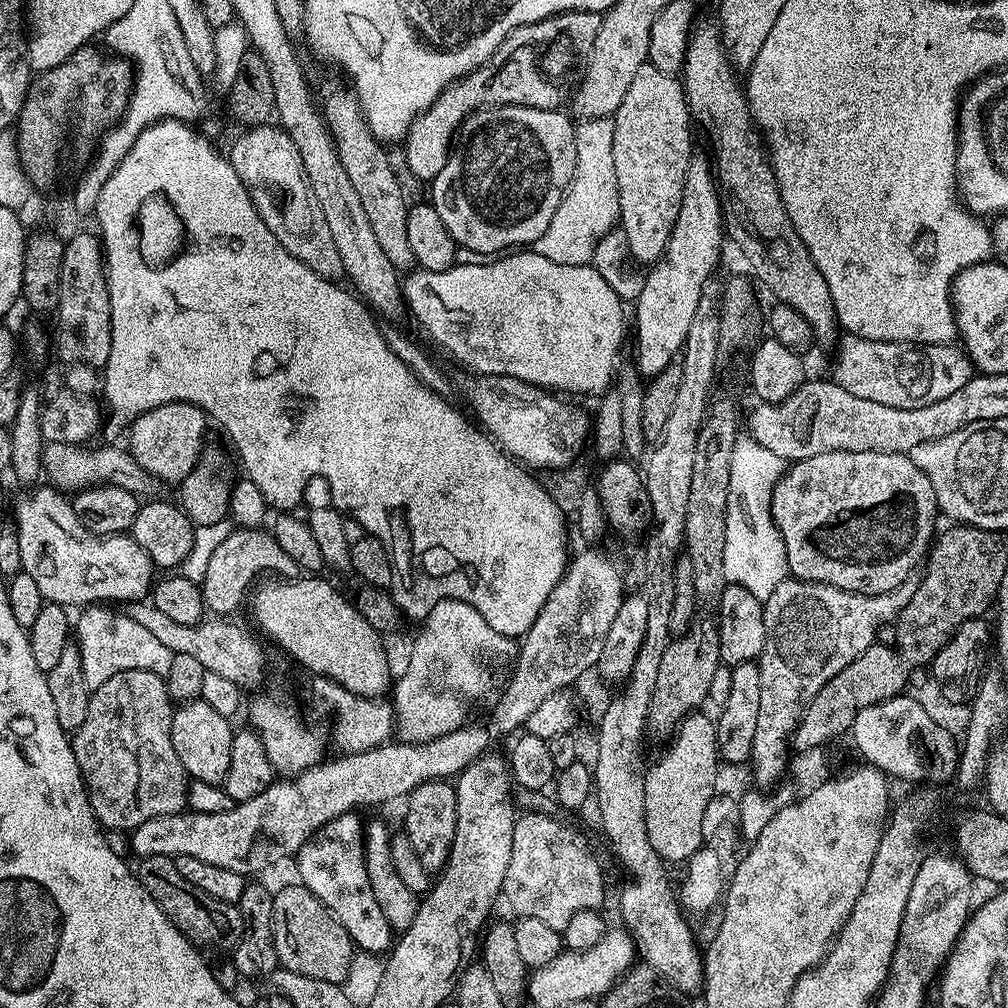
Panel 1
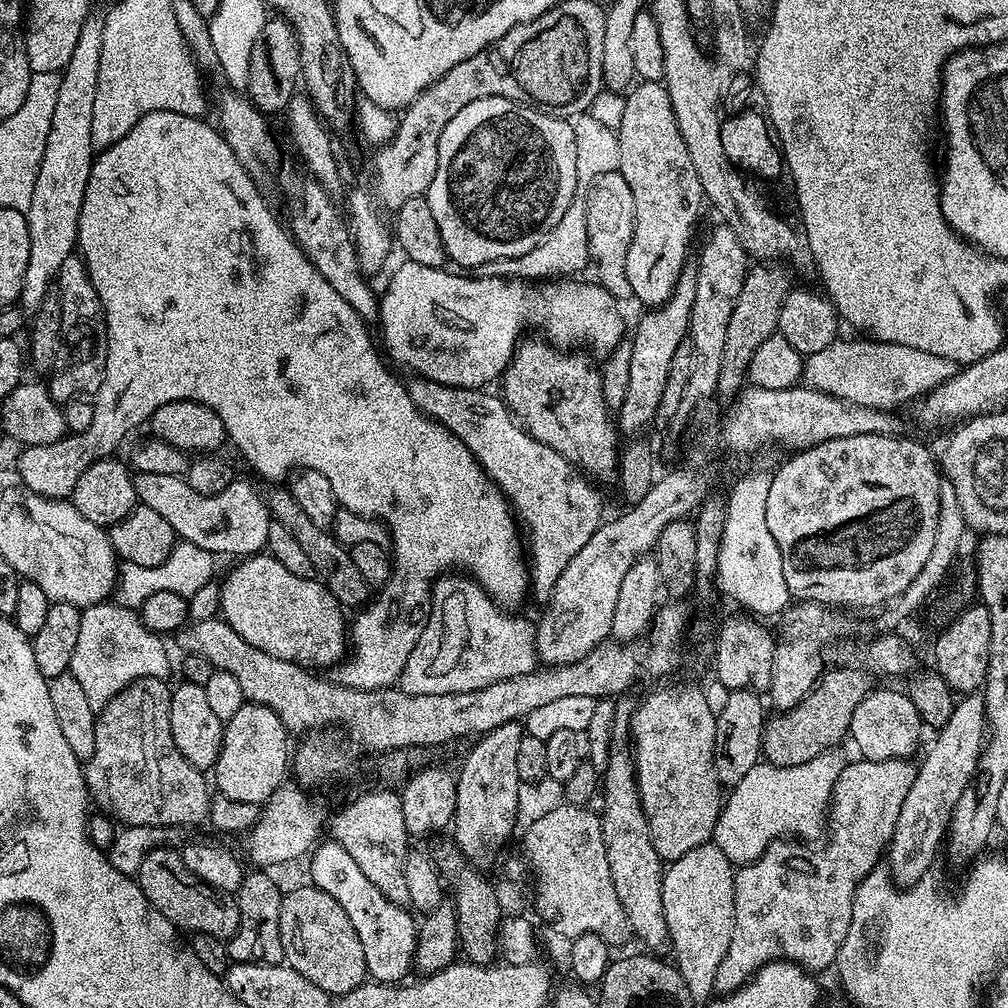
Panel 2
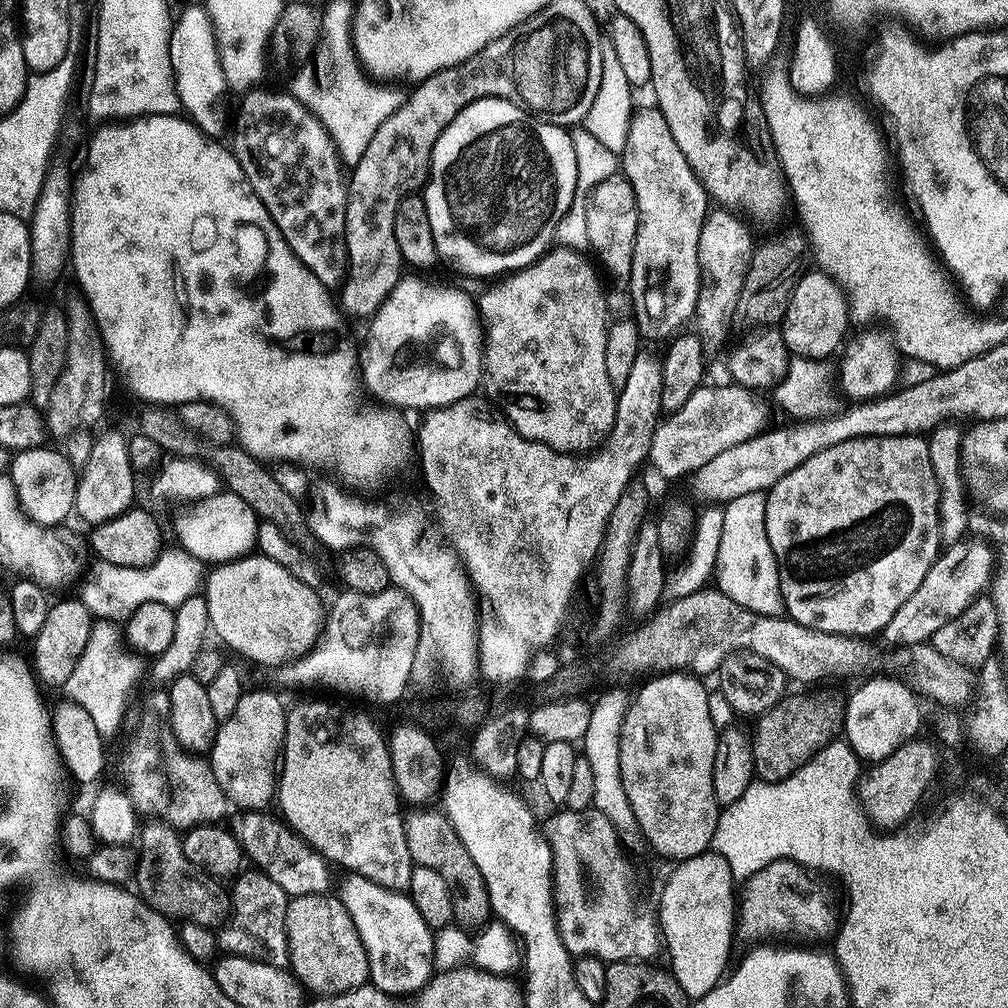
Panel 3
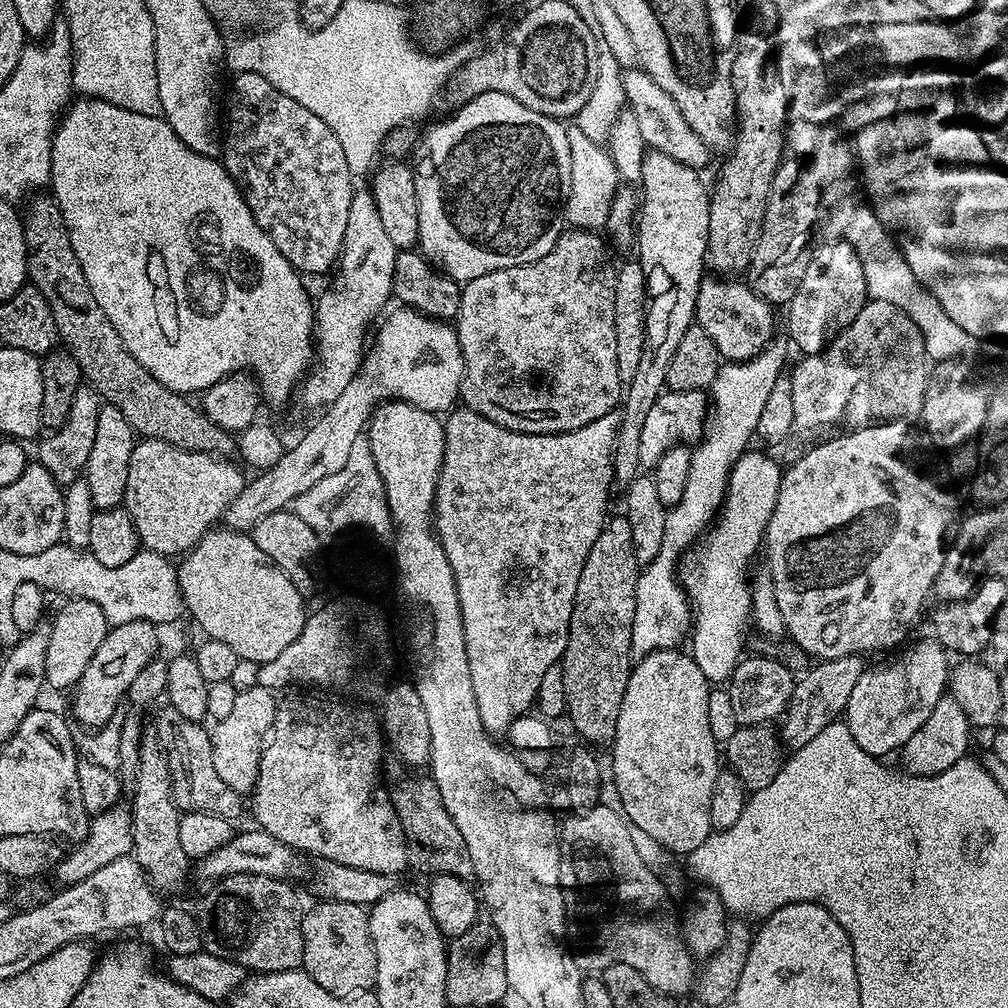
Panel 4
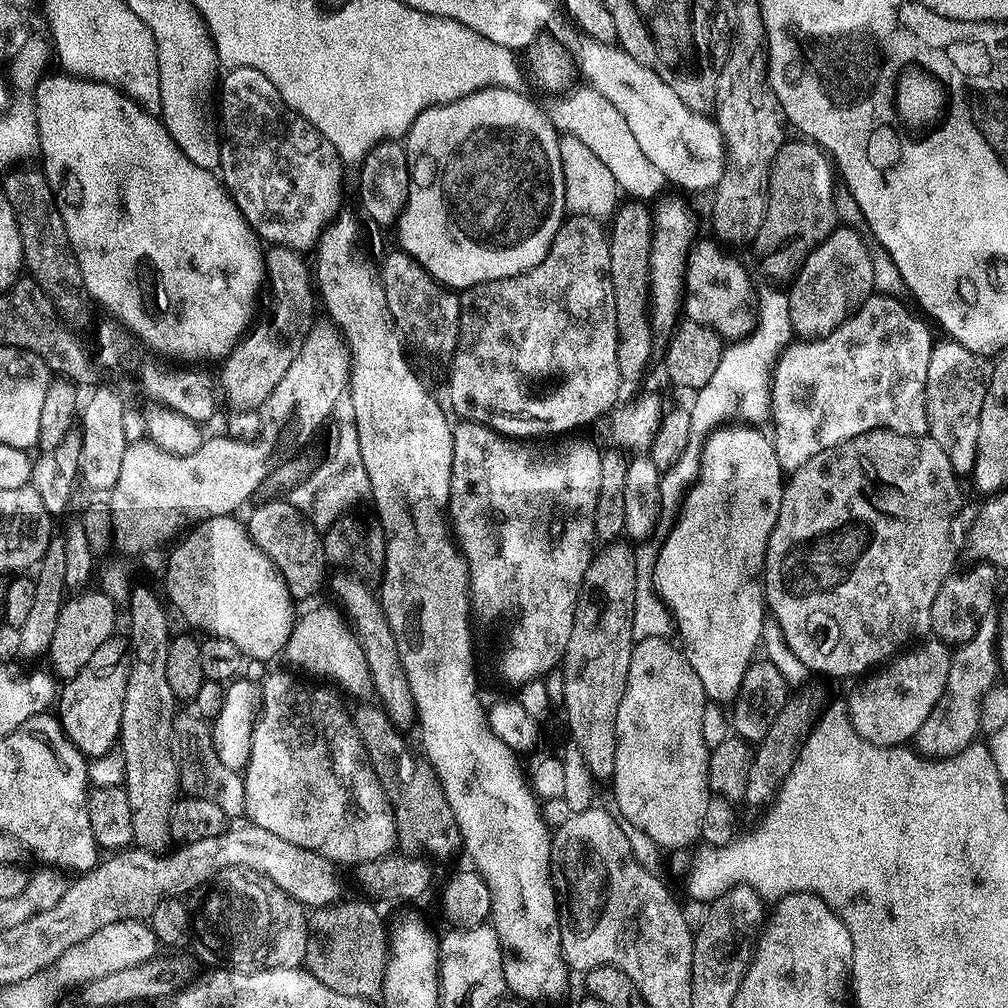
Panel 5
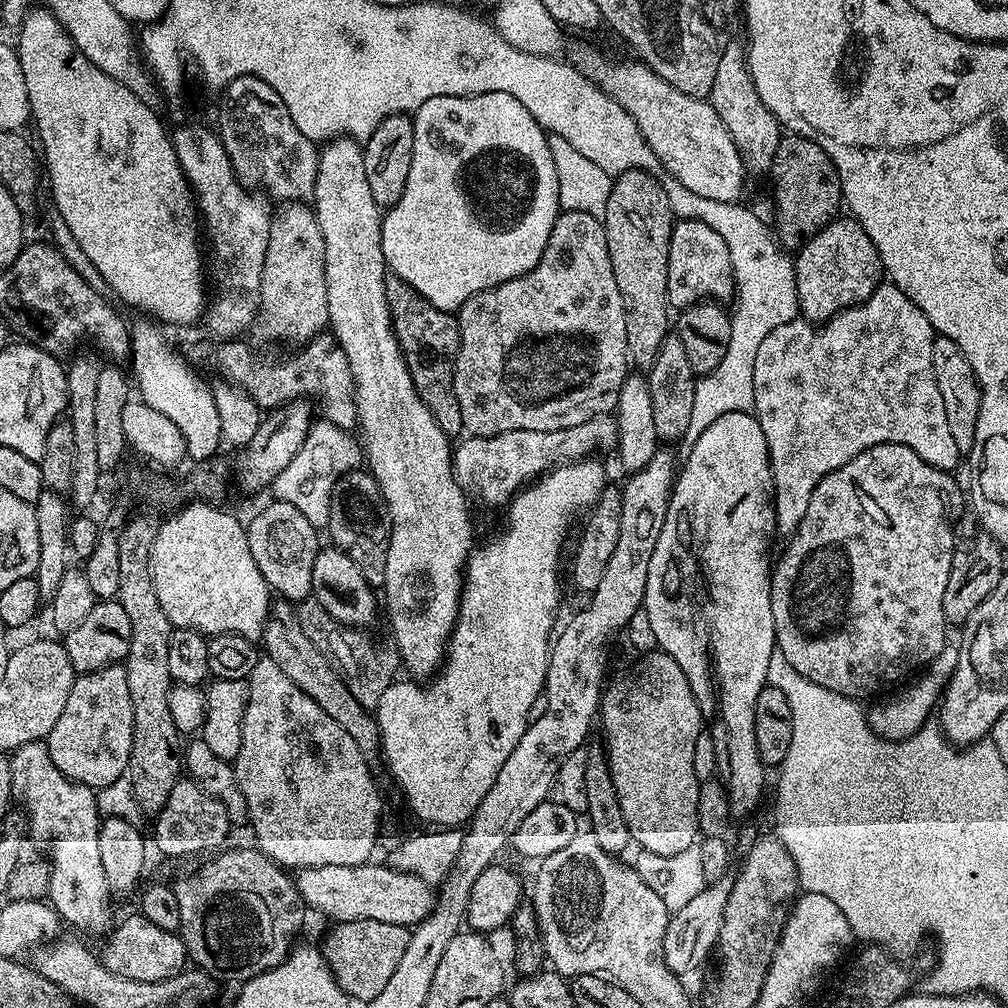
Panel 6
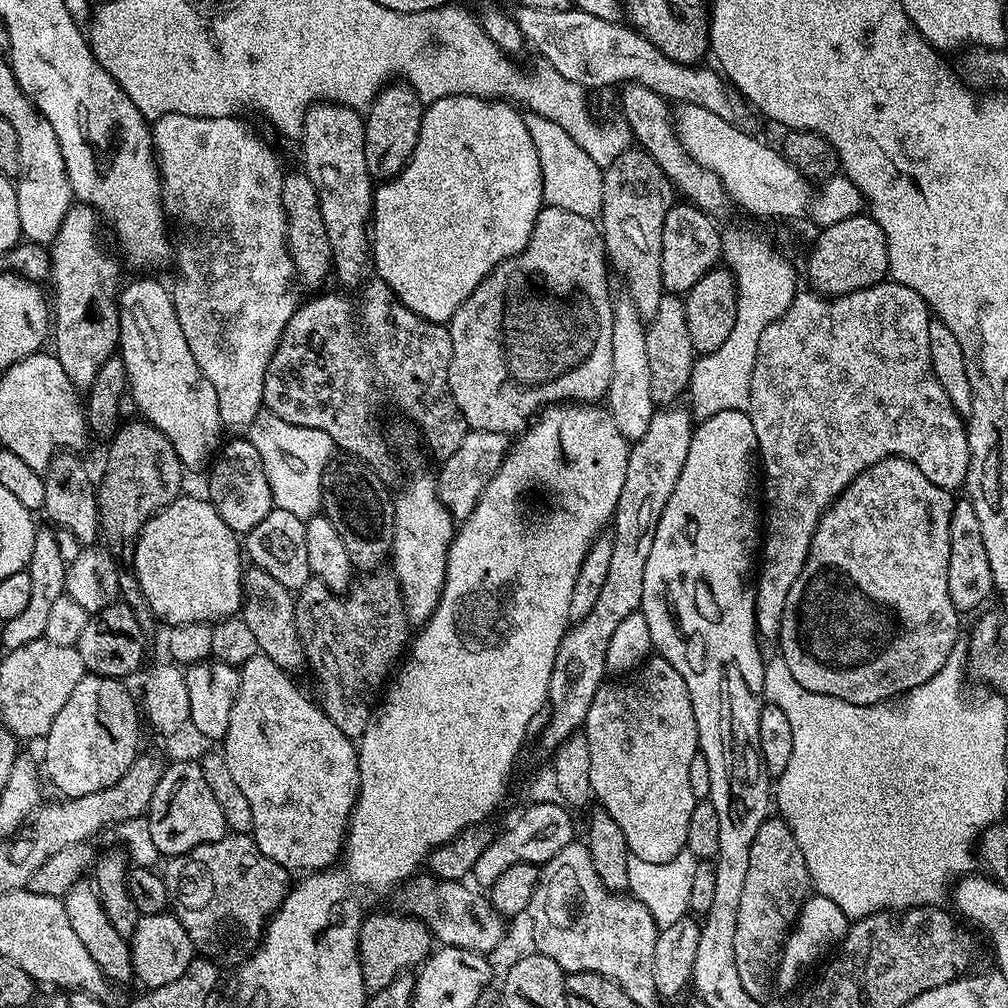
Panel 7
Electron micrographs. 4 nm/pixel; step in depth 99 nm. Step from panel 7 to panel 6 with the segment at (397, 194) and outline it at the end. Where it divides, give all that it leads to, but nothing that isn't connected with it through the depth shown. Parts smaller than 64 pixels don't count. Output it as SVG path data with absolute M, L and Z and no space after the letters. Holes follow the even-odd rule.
M491 92L490 94L478 94L477 96L439 96L438 98L430 98L426 102L422 102L422 106L416 109L412 125L414 126L414 150L412 151L412 161L410 162L410 178L406 178L406 190L402 190L402 198L398 198L398 202L395 206L387 209L387 211L383 213L380 222L382 226L382 254L384 255L387 271L391 273L391 275L396 276L403 284L410 285L417 294L422 298L426 298L426 302L430 302L438 310L455 313L474 294L478 294L487 288L498 286L507 280L518 278L522 274L534 270L534 266L538 266L538 262L546 250L546 242L550 238L550 234L554 228L554 222L562 211L560 199L558 198L557 175L554 174L554 160L550 158L550 148L544 129L540 127L538 122L534 122L530 110L526 110L526 106L522 106L522 102L518 102L518 98L510 98L510 94Z

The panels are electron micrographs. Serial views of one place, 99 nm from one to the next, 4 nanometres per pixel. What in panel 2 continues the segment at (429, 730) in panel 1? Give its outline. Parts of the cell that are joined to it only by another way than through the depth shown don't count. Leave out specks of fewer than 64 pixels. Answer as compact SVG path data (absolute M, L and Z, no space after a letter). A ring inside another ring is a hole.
M452 574L447 580L452 589L448 592L444 582L437 583L435 595L445 595L446 603L460 603L461 608L452 617L440 617L436 610L428 613L424 627L412 644L399 687L414 693L473 692L505 680L507 676L523 676L533 671L538 664L535 627L524 620L508 621L496 601L471 579ZM479 667L484 668L484 672L480 672Z

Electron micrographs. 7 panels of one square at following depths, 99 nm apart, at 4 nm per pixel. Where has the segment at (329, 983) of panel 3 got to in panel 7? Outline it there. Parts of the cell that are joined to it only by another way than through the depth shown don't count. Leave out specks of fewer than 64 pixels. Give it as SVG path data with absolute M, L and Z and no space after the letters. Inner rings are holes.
M380 912L377 916L372 916L373 914L365 915L364 925L360 928L360 965L362 966L364 987L369 993L374 993L386 986L390 986L390 982L394 982L397 976L423 964L434 948L434 937L424 923L407 914L393 912Z

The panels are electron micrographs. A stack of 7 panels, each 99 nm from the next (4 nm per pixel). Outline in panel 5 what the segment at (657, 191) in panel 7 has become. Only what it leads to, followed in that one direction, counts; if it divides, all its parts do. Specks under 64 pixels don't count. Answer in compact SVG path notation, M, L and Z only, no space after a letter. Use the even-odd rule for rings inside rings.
M635 198L621 203L610 220L611 285L614 286L615 317L618 325L618 368L623 385L636 386L644 378L654 352L655 332L650 322L650 258L655 234L654 212Z

